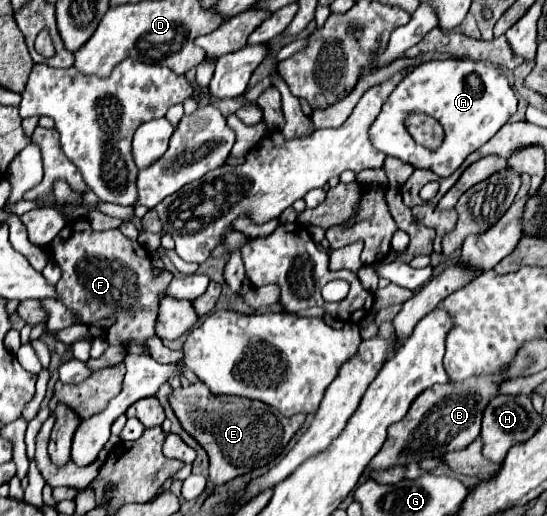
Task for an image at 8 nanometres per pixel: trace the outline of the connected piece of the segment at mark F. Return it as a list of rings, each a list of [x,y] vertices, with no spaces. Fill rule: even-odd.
[[[88,219],[66,223],[48,247],[52,247],[52,257],[62,269],[62,277],[56,283],[56,291],[60,291],[58,297],[76,313],[76,323],[94,325],[102,319],[114,319],[106,329],[108,343],[124,349],[138,345],[142,355],[148,355],[146,341],[156,335],[160,299],[172,281],[172,273],[162,271],[156,275],[150,253],[138,241],[122,235],[120,229],[94,231]],[[110,309],[112,313],[104,313]]]

